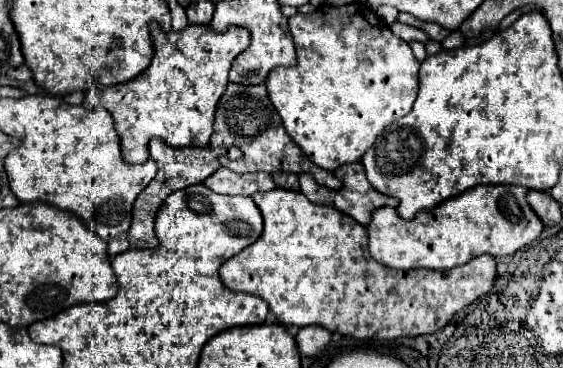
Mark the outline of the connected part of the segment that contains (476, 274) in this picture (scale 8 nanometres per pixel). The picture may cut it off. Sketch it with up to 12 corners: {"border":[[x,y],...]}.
{"border":[[252,196],[262,236],[220,268],[284,326],[432,334],[496,260],[398,272],[332,206]]}

